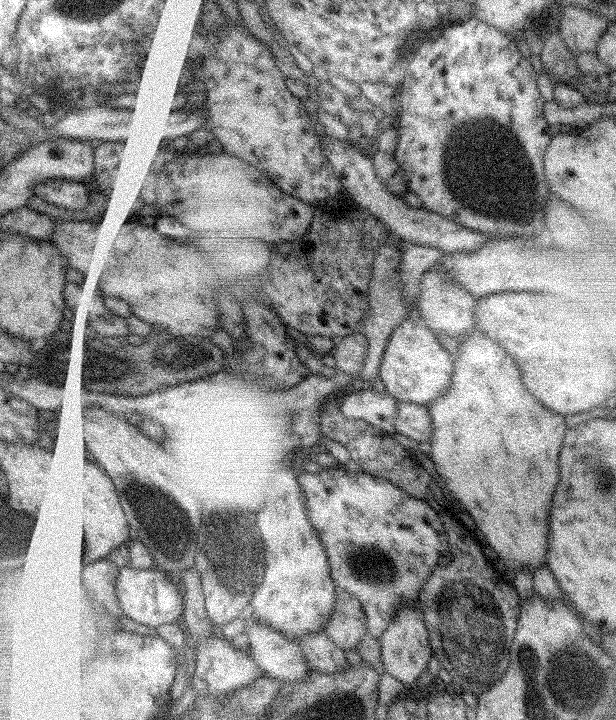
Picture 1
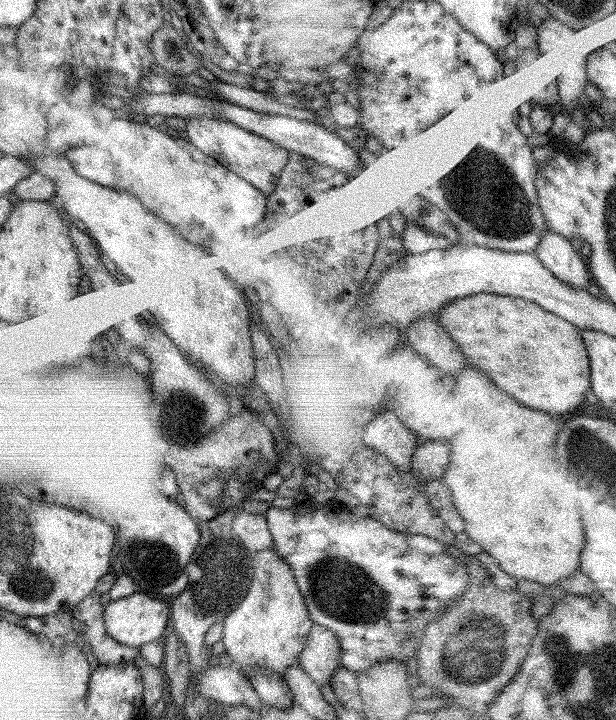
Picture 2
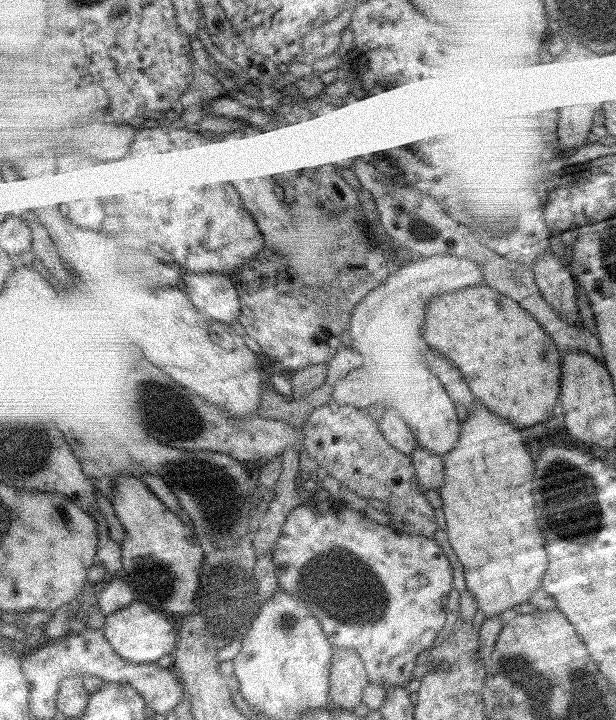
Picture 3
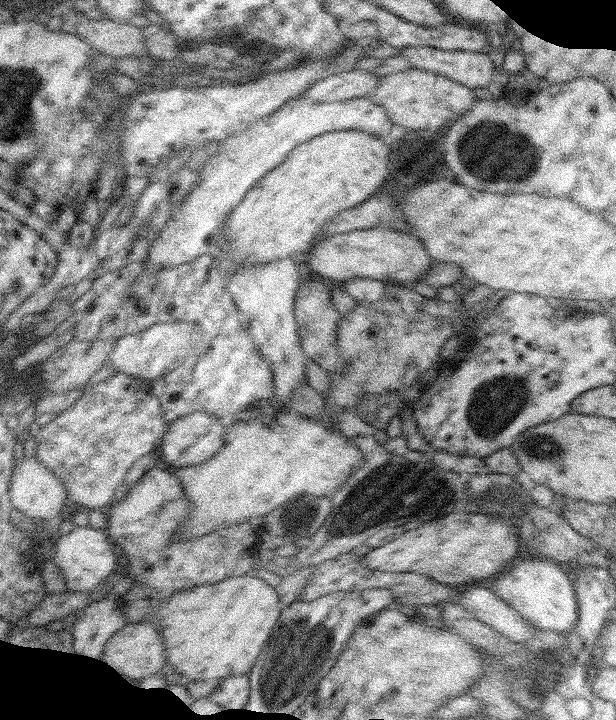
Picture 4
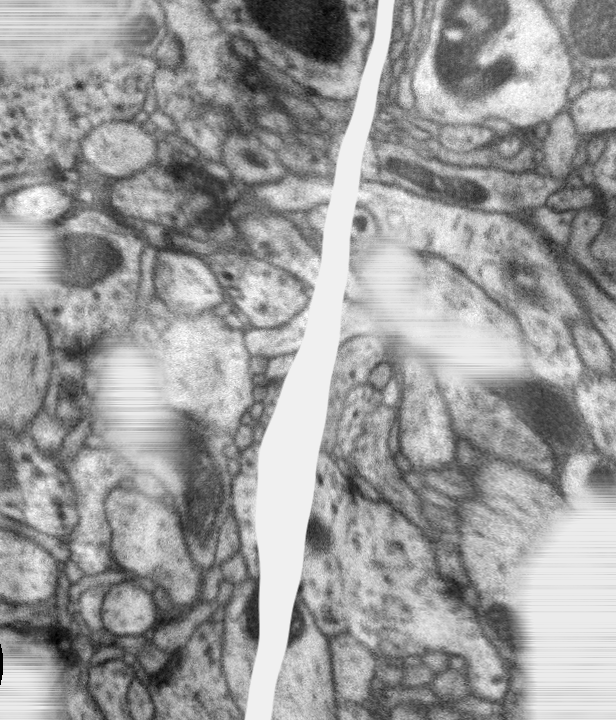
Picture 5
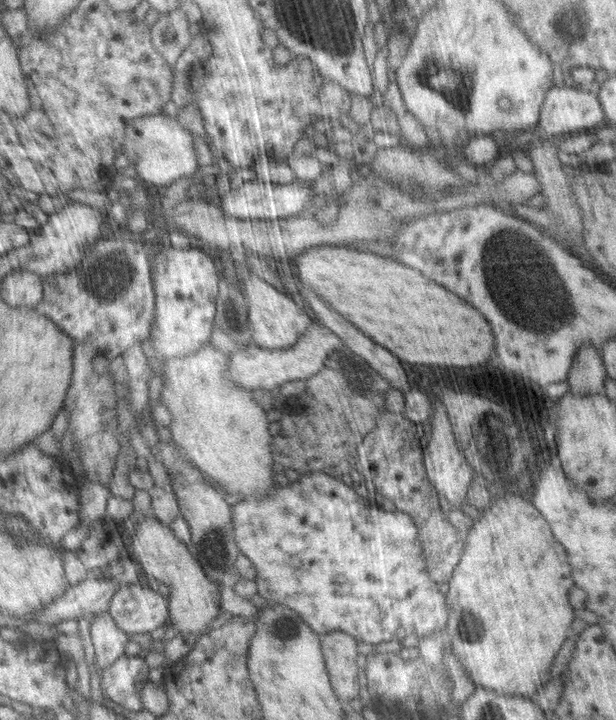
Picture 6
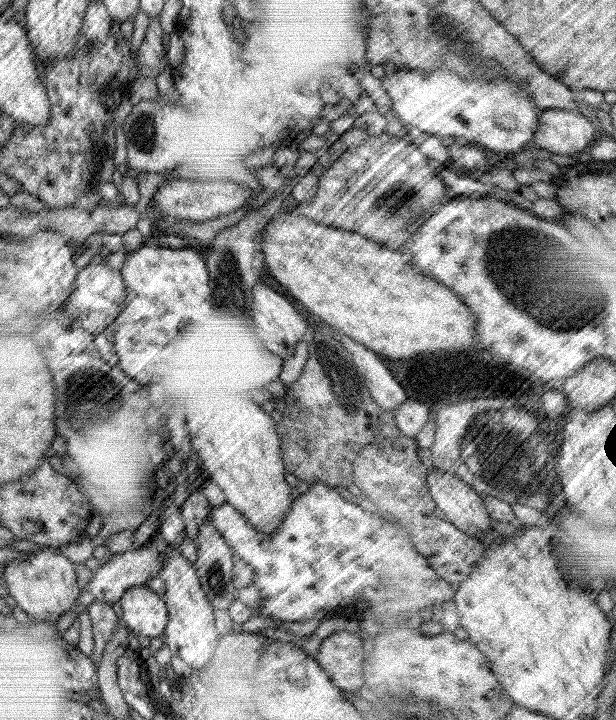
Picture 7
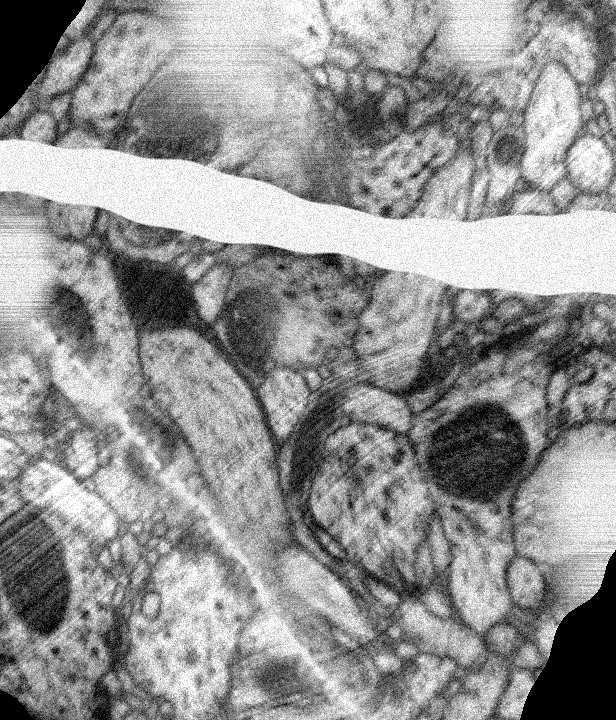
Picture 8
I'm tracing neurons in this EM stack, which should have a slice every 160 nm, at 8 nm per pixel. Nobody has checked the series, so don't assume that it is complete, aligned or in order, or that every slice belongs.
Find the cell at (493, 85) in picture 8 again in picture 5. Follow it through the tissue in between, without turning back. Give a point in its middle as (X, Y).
(193, 709)

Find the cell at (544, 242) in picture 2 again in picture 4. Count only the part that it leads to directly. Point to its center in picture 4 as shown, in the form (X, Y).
(353, 85)

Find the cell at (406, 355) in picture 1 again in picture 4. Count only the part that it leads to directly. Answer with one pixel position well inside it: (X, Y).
(391, 256)

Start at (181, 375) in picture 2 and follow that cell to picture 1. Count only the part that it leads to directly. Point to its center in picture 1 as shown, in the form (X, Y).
(108, 326)

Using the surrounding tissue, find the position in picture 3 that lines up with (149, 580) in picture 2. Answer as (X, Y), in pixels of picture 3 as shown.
(149, 587)

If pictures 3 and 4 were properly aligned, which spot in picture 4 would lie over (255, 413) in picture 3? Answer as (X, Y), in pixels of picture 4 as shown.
(310, 443)

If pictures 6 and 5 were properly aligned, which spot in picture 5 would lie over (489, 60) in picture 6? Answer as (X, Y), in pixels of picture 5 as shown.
(505, 71)

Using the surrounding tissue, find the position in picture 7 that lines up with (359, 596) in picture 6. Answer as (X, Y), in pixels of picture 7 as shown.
(362, 591)

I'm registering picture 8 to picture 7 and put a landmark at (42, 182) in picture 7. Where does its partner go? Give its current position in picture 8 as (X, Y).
(450, 686)

